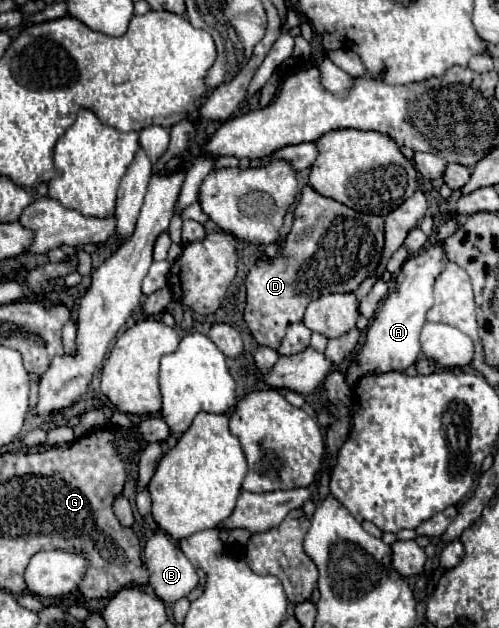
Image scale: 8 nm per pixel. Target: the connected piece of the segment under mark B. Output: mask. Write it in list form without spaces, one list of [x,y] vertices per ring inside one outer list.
[[[156,532],[146,542],[144,556],[150,572],[148,584],[164,602],[174,604],[198,586],[196,568],[164,532]]]

